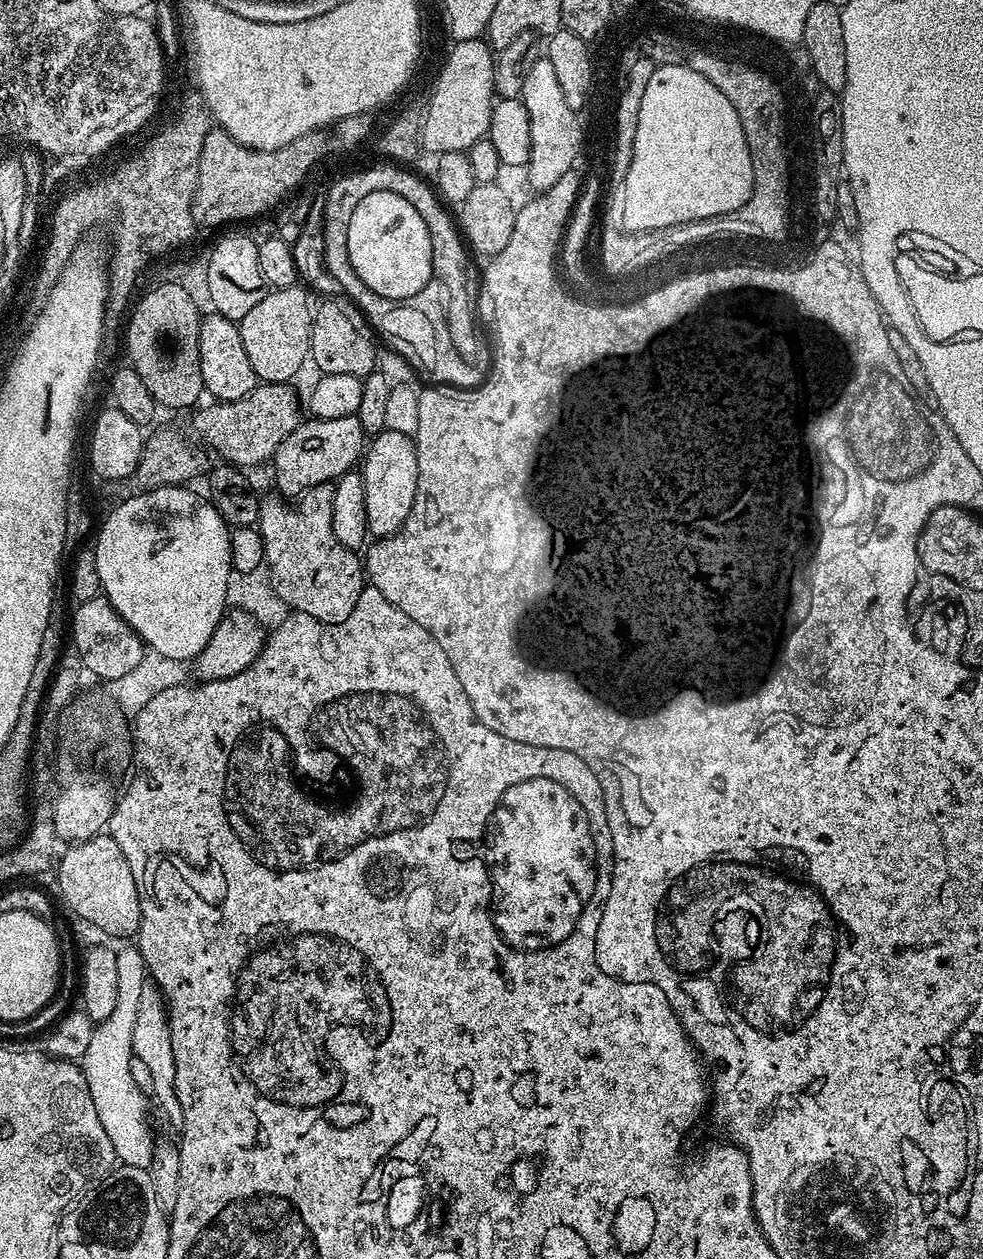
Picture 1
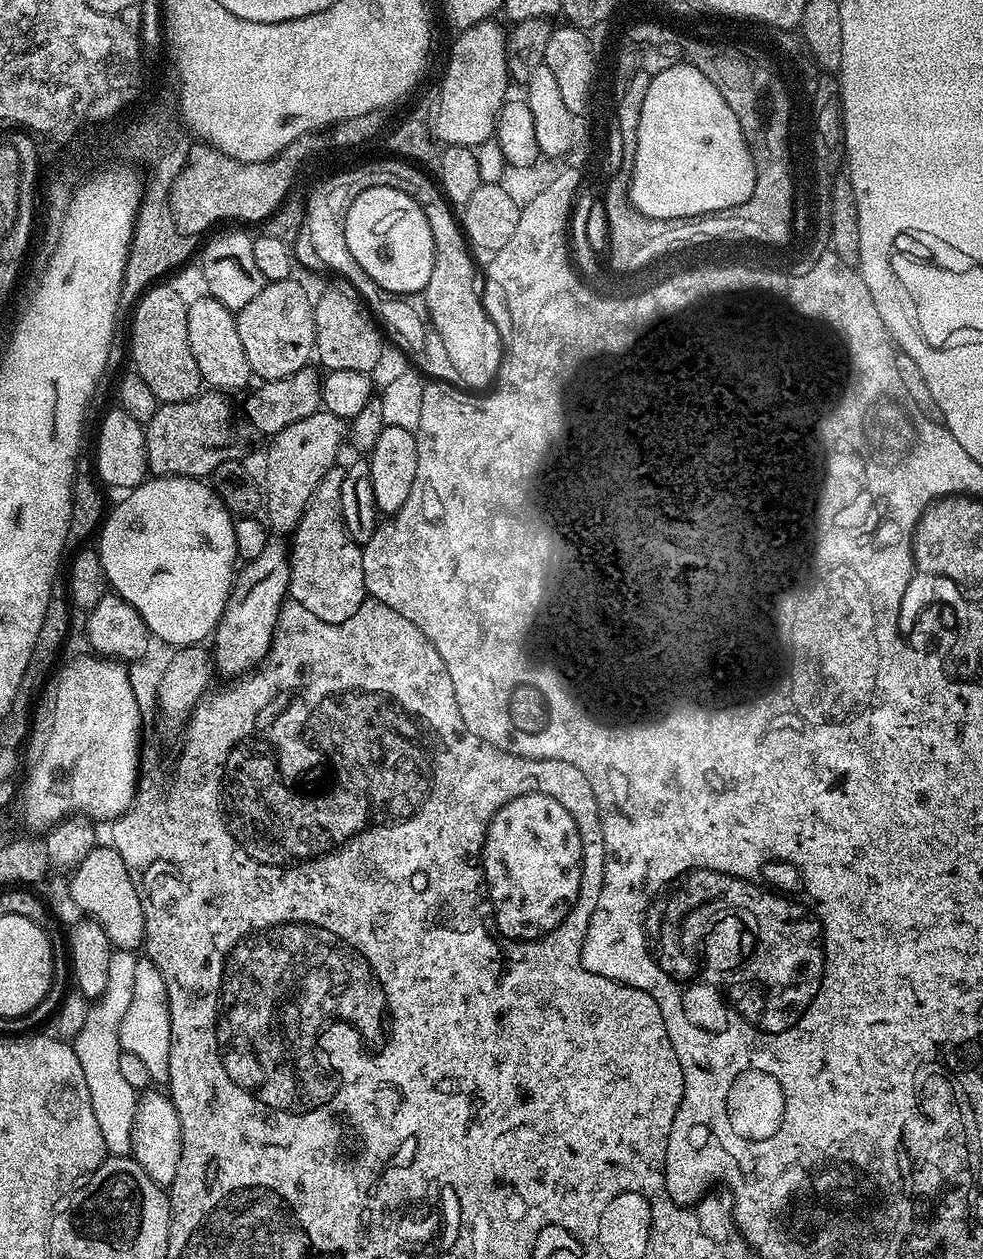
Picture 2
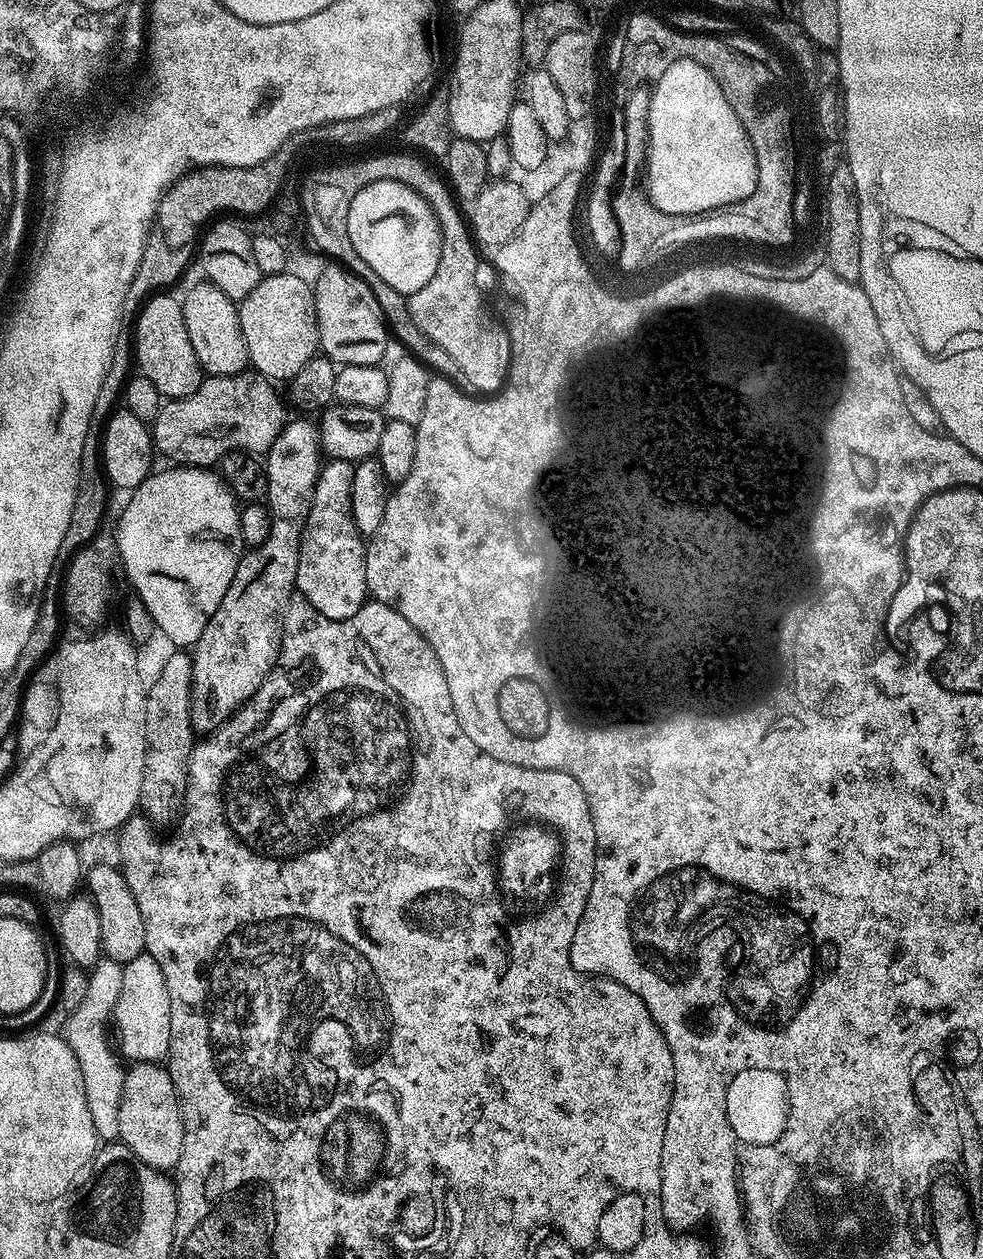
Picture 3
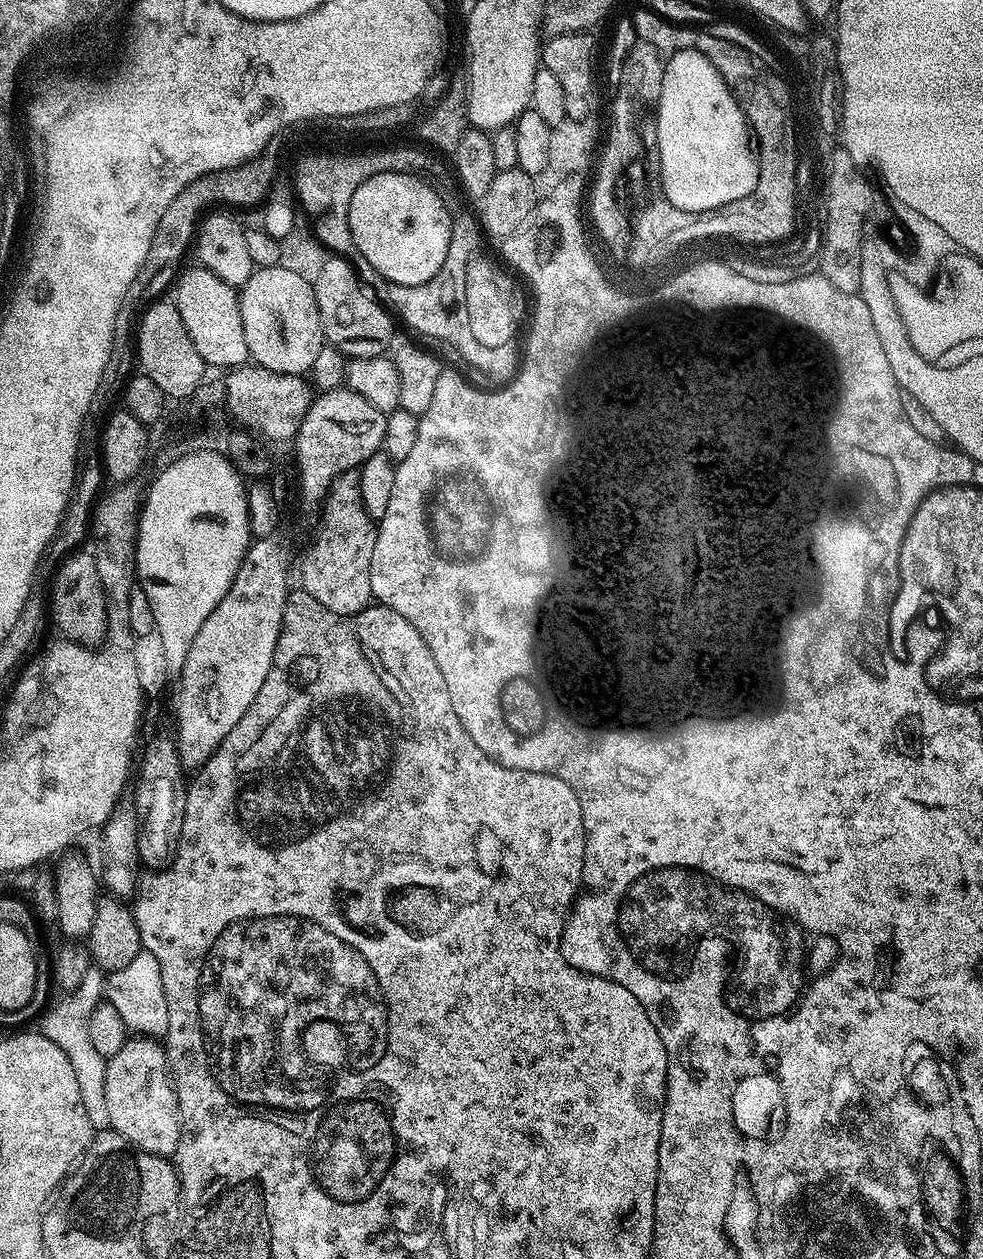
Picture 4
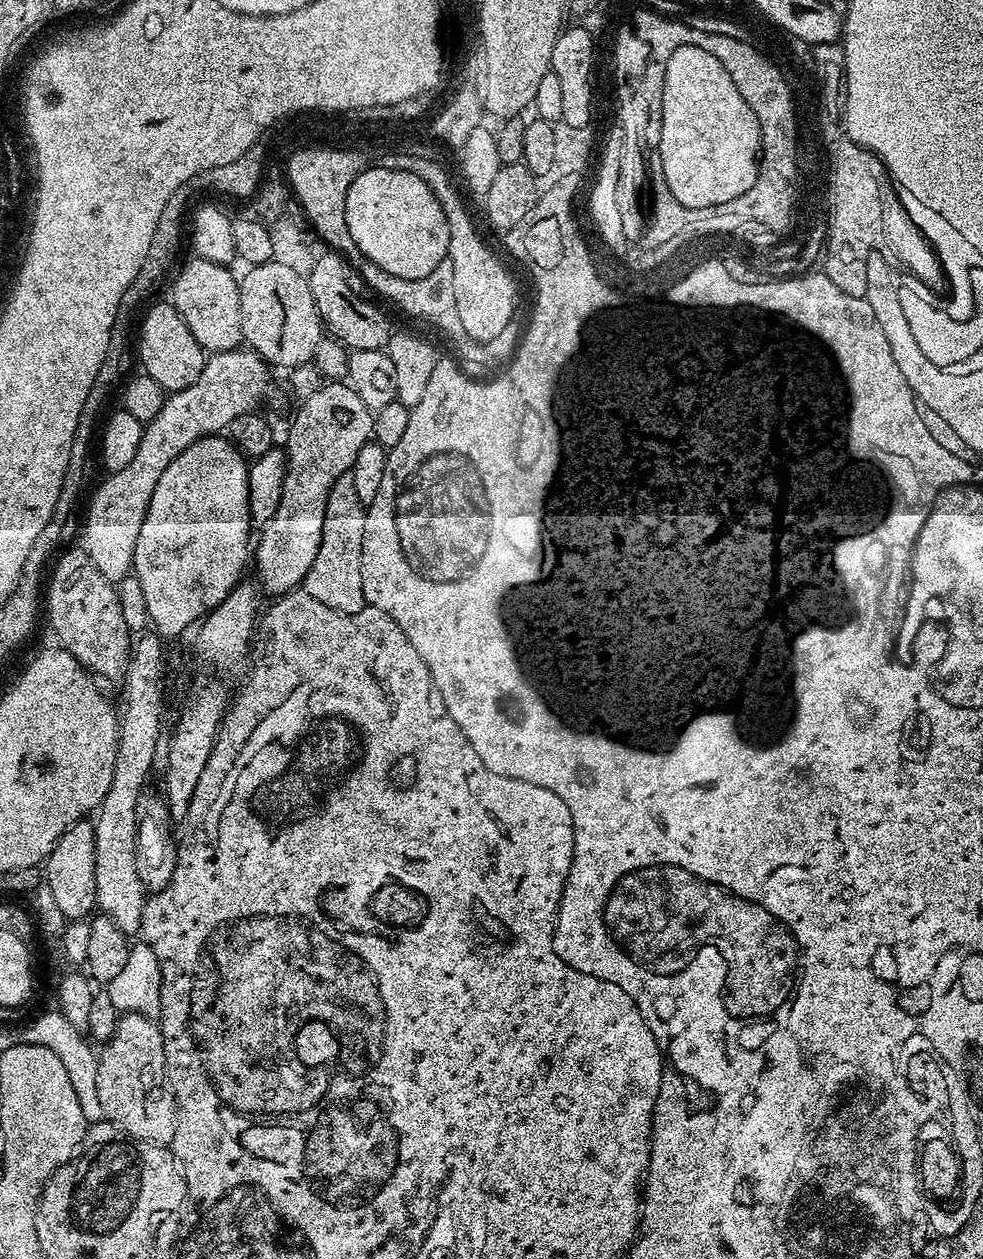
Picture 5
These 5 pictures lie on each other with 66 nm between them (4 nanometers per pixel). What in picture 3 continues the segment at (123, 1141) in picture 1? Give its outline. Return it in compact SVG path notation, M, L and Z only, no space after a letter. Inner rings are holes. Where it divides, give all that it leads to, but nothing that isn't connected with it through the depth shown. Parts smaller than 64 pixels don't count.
M102 958L93 965L88 978L86 998L82 1006L67 1017L62 1035L65 1042L74 1050L74 1058L78 1058L78 1066L82 1066L82 1078L86 1082L86 1102L90 1106L90 1118L94 1118L94 1130L101 1141L116 1142L120 1140L118 1110L120 1099L124 1093L125 1069L120 1068L122 1060L108 1045L110 1036L110 1021L113 1019L118 994L122 994L123 967L113 960Z

